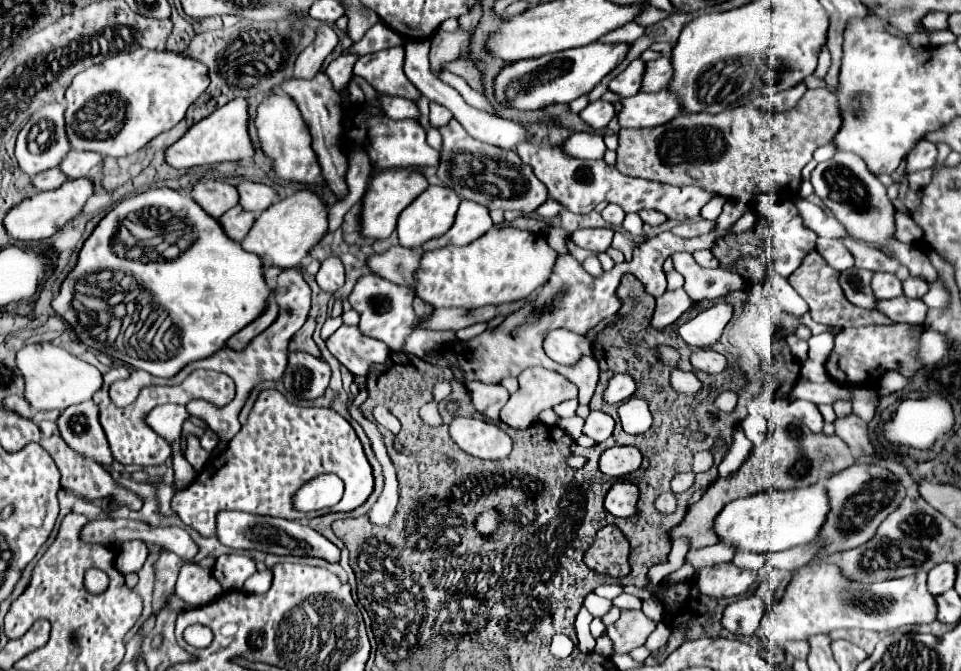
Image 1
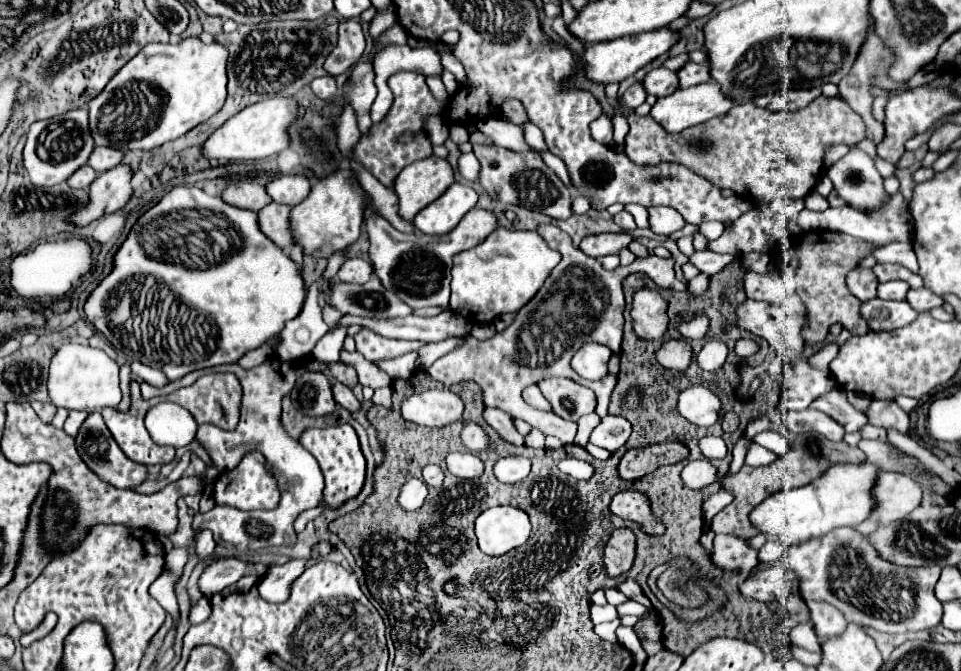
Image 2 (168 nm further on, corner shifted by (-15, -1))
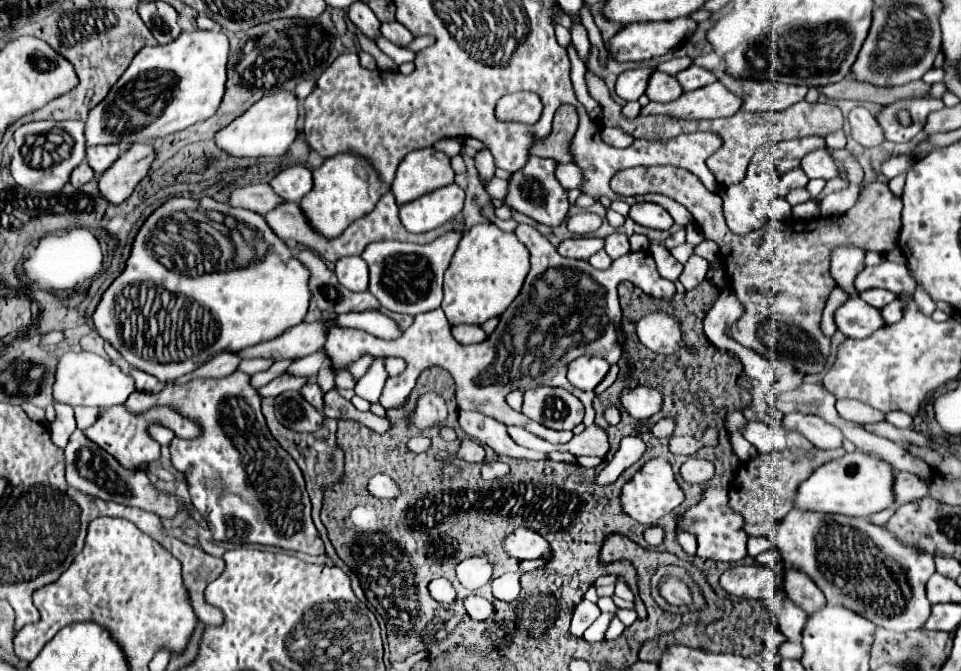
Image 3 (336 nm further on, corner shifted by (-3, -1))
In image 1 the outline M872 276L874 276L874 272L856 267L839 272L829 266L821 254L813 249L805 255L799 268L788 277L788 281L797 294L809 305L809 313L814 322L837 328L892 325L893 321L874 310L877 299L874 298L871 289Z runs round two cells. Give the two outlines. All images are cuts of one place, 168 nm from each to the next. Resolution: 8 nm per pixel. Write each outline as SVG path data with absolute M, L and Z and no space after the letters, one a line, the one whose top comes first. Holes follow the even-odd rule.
M812 250L805 255L804 260L793 274L788 278L789 284L797 294L807 302L811 318L814 322L825 324L825 326L836 326L837 328L849 328L869 325L892 325L894 322L888 320L884 314L877 313L877 310L857 307L842 293L839 285L838 275L840 272L829 266L817 250Z
M856 267L842 270L838 275L839 285L841 285L842 293L851 304L866 308L875 309L877 299L874 298L871 289L871 280L874 272Z

